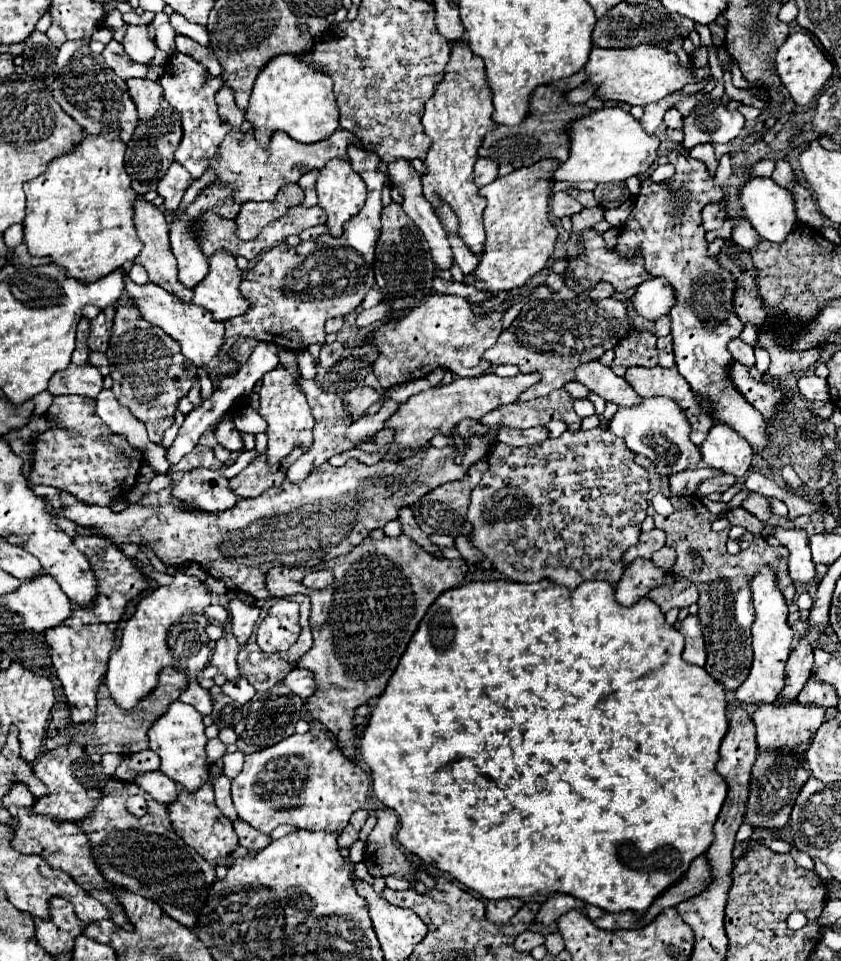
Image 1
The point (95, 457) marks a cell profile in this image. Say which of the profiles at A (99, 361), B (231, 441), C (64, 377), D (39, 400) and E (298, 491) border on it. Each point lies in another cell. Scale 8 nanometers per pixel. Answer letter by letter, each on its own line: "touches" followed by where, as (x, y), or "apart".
A: apart
B: apart
C: touches (76, 393)
D: touches (50, 405)
E: touches (84, 501)

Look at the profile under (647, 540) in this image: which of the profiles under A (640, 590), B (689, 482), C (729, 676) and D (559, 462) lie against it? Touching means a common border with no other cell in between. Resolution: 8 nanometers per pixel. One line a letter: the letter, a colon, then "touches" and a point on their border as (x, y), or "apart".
A: touches (638, 557)
B: apart
C: touches (664, 533)
D: touches (629, 547)

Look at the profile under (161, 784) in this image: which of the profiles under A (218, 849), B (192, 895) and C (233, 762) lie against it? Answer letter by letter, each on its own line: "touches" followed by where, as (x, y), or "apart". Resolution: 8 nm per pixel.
A: touches (175, 798)
B: touches (146, 793)
C: apart

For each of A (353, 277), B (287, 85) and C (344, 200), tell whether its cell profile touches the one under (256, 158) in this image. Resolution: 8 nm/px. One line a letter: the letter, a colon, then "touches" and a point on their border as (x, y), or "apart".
A: touches (347, 146)
B: touches (288, 136)
C: touches (332, 159)

